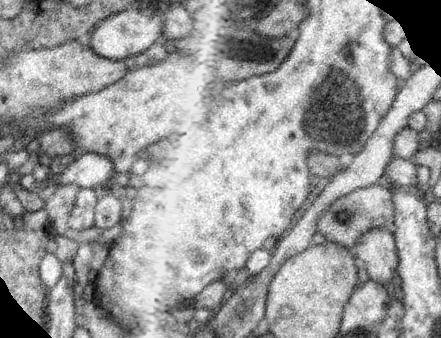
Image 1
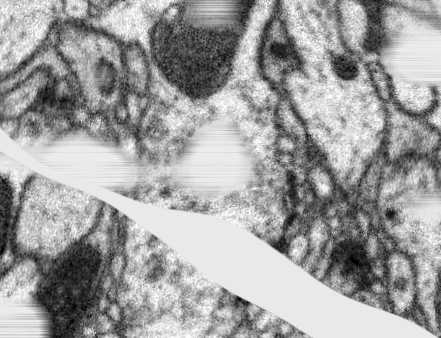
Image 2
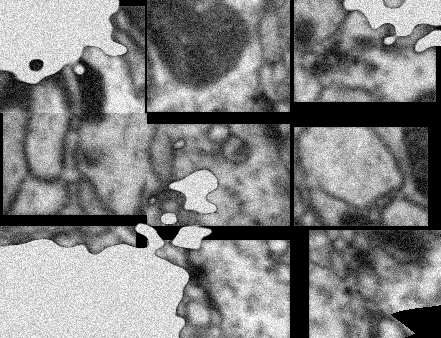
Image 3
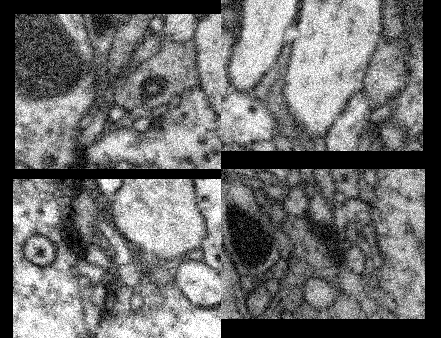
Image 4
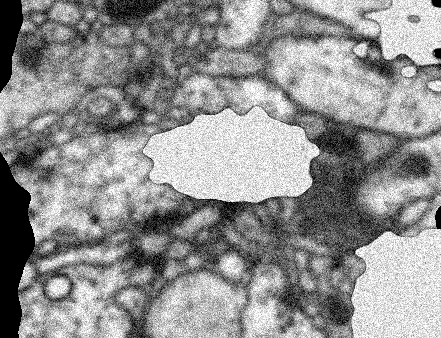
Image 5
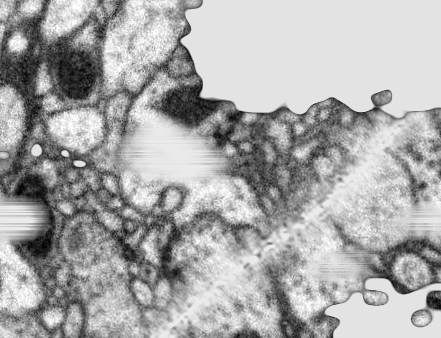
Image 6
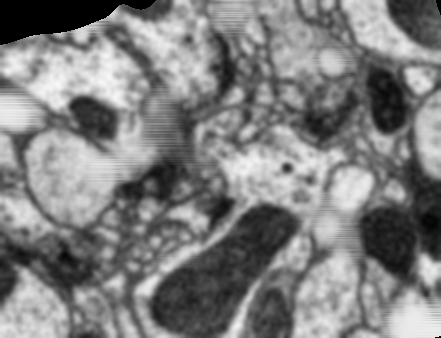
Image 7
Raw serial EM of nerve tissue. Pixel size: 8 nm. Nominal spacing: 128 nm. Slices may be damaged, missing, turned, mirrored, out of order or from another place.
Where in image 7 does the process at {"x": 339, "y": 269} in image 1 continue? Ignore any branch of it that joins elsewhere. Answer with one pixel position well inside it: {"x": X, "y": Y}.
{"x": 72, "y": 180}

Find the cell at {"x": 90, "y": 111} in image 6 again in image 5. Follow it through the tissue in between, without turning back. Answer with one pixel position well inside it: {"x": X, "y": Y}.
{"x": 245, "y": 11}

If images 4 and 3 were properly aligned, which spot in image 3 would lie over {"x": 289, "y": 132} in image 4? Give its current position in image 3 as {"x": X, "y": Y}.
{"x": 102, "y": 188}

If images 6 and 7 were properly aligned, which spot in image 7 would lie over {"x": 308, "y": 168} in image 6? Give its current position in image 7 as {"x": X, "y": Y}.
{"x": 134, "y": 203}

